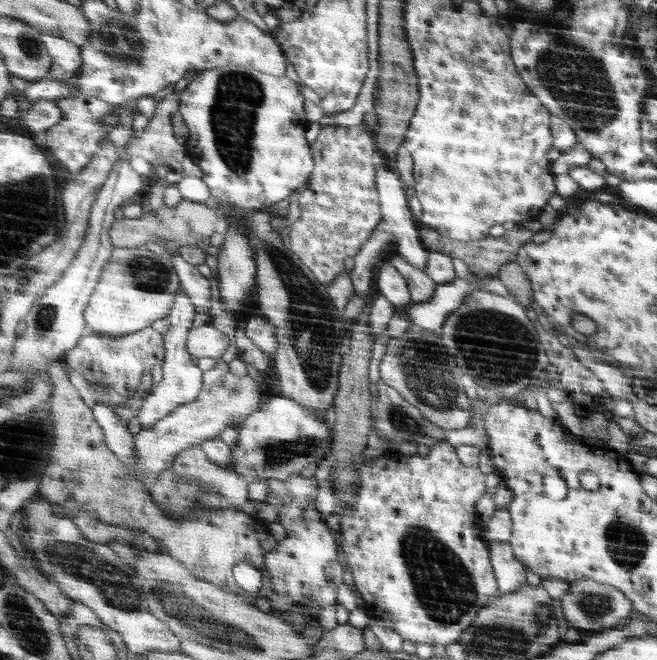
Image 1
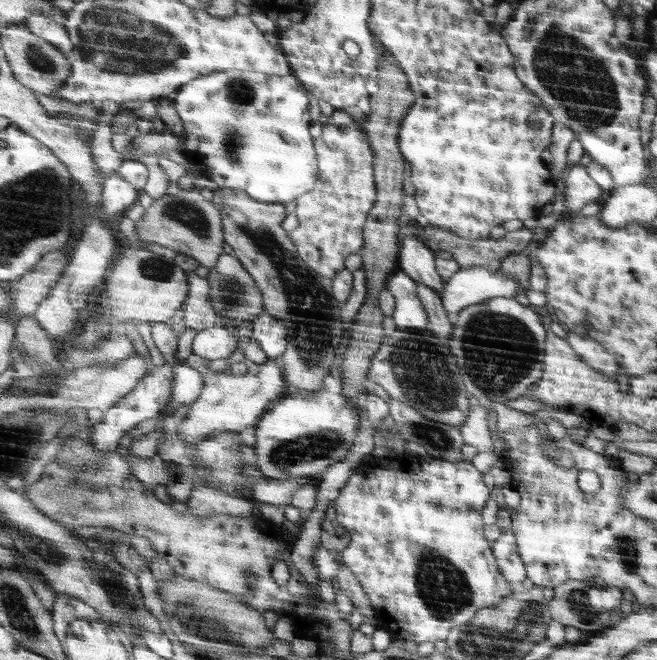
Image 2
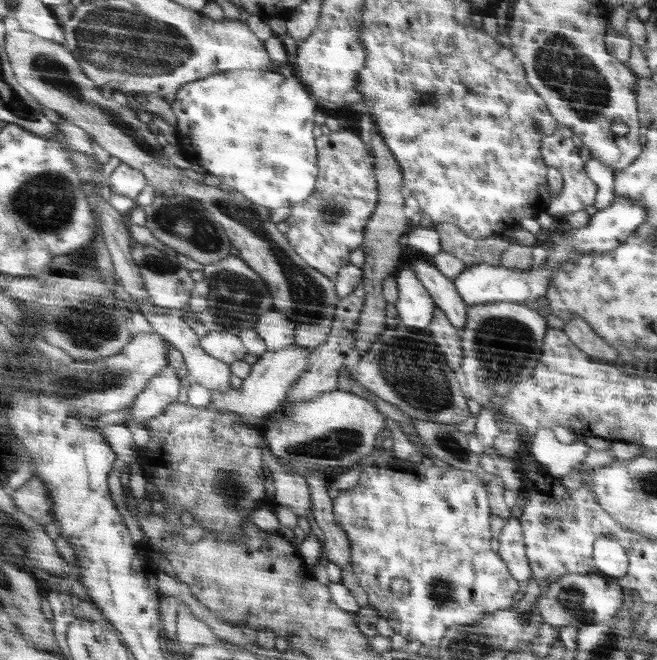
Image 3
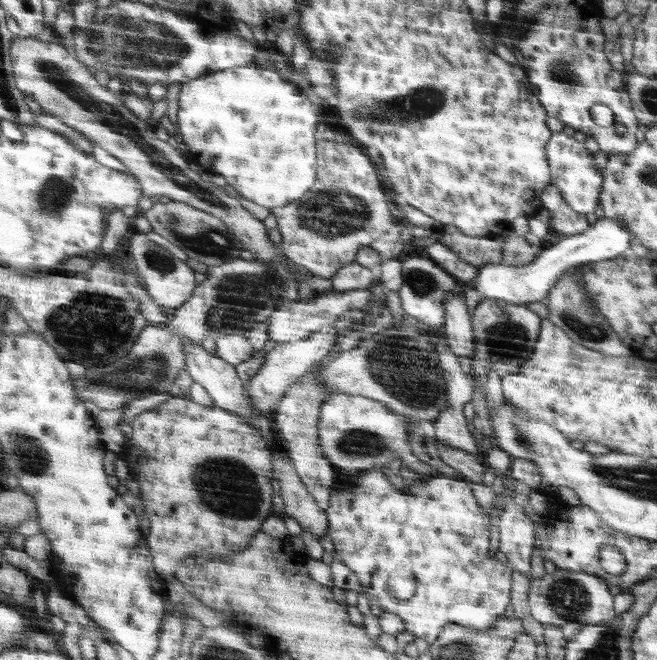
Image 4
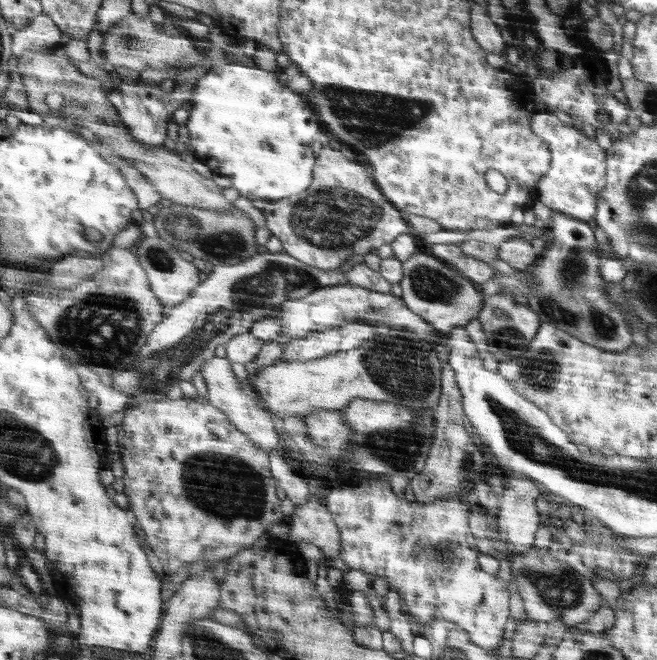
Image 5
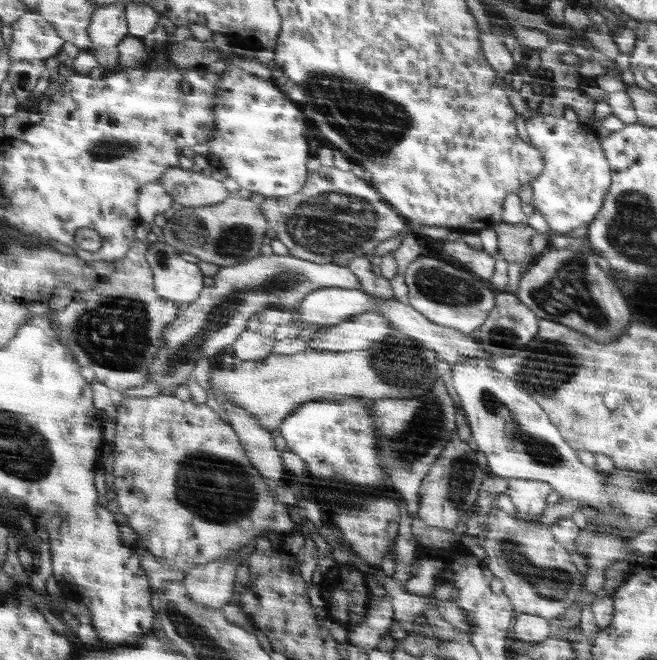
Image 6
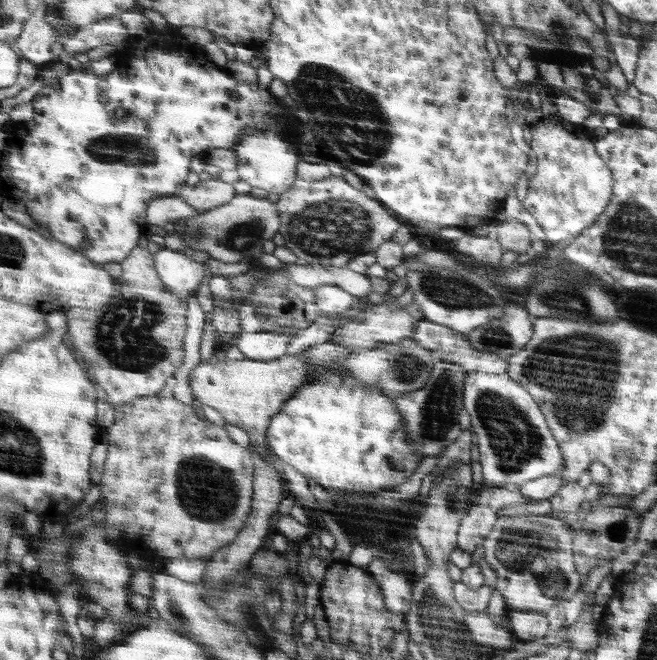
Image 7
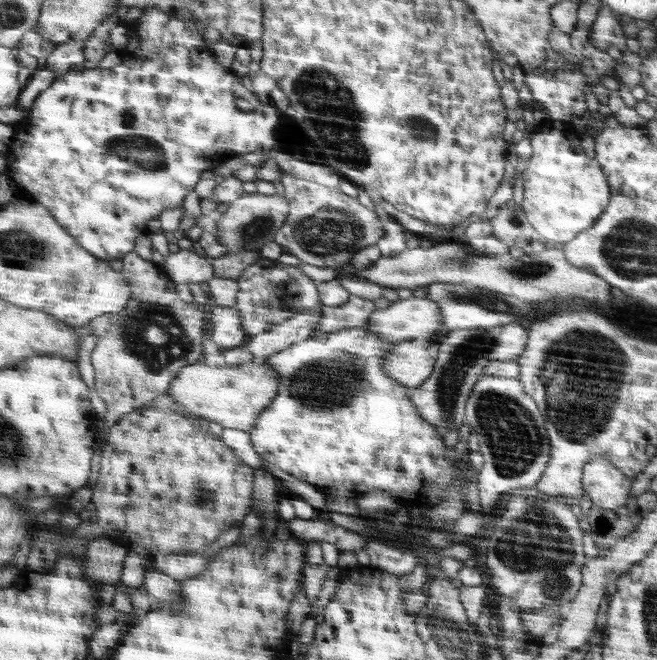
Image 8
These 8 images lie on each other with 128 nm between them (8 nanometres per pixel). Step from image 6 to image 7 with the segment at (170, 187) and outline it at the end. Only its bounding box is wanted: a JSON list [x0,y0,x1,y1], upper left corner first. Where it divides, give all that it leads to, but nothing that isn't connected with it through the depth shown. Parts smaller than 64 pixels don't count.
[178,178,234,212]

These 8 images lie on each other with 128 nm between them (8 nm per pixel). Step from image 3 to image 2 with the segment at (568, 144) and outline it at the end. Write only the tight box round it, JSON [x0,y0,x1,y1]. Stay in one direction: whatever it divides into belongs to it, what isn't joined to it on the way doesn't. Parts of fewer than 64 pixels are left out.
[564,164,602,214]

